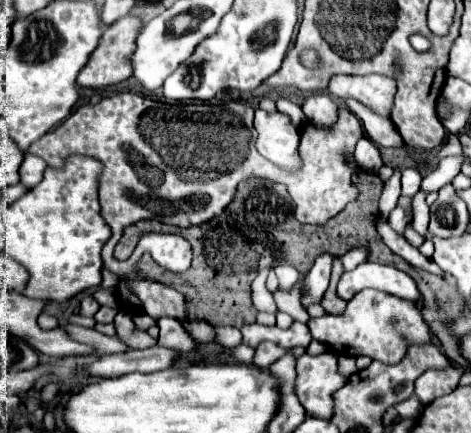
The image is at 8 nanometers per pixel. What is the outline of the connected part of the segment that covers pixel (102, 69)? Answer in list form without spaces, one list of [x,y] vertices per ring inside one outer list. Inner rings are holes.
[[[126,16],[126,18],[120,18],[118,22],[110,24],[102,34],[102,42],[96,46],[94,54],[90,54],[86,66],[80,70],[78,86],[80,88],[106,88],[106,86],[126,80],[130,76],[128,56],[134,52],[134,40],[136,40],[140,26],[142,26],[140,18],[134,18],[134,16]]]

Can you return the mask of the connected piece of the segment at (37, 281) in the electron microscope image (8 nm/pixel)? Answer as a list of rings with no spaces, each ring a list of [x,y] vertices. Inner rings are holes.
[[[70,154],[62,168],[46,168],[40,184],[30,188],[22,198],[4,208],[4,226],[6,226],[6,252],[26,266],[30,272],[30,282],[24,290],[24,296],[38,300],[64,302],[76,296],[82,290],[98,288],[102,284],[102,260],[100,250],[110,238],[110,226],[100,214],[98,204],[98,178],[102,172],[102,162],[90,156]]]

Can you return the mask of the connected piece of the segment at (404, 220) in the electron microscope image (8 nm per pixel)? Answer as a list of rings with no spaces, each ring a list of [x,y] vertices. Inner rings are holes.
[[[394,208],[392,210],[392,214],[390,214],[390,218],[388,218],[388,224],[392,226],[392,230],[396,232],[396,234],[402,234],[404,232],[404,226],[408,224],[408,216],[406,216],[406,212],[402,212],[402,208]]]

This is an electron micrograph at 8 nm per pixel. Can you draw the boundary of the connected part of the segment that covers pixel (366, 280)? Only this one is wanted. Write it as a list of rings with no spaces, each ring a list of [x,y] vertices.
[[[364,262],[356,266],[352,272],[344,272],[338,282],[338,296],[350,300],[356,292],[364,288],[388,292],[410,302],[418,302],[420,298],[420,292],[408,274],[404,274],[394,266],[384,266],[374,262]]]

